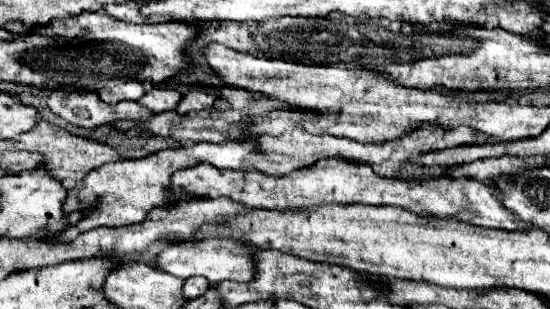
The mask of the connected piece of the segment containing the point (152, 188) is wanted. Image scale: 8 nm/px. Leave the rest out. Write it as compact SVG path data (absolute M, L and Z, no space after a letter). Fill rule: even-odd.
M245 140L245 142L221 142L221 144L211 144L211 142L197 142L197 144L187 144L181 148L169 148L169 150L159 150L151 156L139 158L139 160L119 160L119 162L109 162L107 166L101 166L99 170L93 170L87 174L85 182L77 182L75 188L69 190L67 198L67 210L81 210L83 206L91 206L95 198L103 198L95 210L83 220L79 220L75 226L69 226L67 232L63 230L60 234L52 237L55 240L73 240L77 234L87 232L91 228L99 226L131 226L139 224L147 218L147 214L153 208L163 208L165 206L165 188L171 188L171 176L177 170L185 170L191 166L197 166L201 160L209 164L225 164L217 168L233 168L233 170L243 170L243 162L249 154L255 154L259 148L255 142Z

